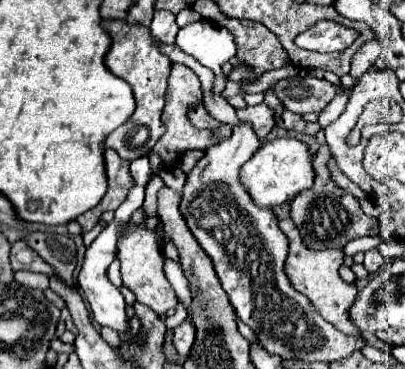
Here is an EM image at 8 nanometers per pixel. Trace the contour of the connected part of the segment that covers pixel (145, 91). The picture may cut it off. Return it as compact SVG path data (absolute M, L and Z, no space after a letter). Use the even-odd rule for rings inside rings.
M102 20L102 28L110 34L110 50L104 58L108 70L116 74L118 78L126 80L132 86L134 98L136 98L136 110L128 118L126 124L116 128L106 138L106 148L112 148L118 152L122 160L136 160L140 156L148 156L156 144L156 140L166 132L160 114L164 108L164 92L166 92L166 80L170 74L170 60L158 52L158 40L150 34L148 28L134 28L128 24L122 24L120 20Z

